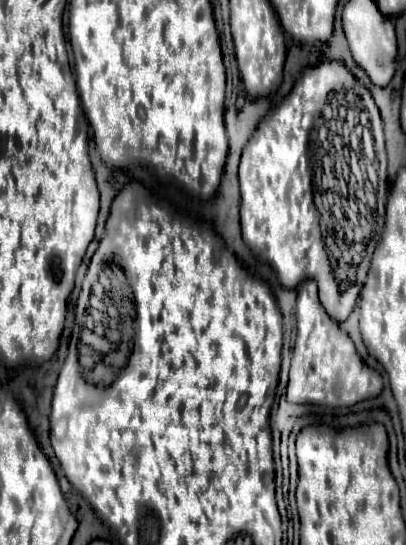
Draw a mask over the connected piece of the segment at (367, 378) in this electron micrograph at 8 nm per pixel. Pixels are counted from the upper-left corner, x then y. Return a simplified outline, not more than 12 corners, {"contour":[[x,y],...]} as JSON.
{"contour":[[297,287],[287,401],[351,407],[381,375]]}

